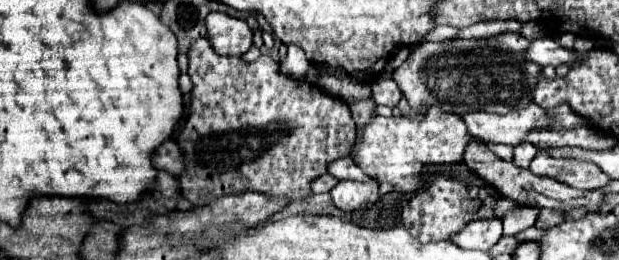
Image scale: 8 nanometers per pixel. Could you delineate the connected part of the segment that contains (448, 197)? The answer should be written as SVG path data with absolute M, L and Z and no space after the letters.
M432 174L426 180L426 188L418 190L416 196L404 206L402 224L420 242L448 240L452 234L460 232L460 228L464 228L470 220L474 220L474 218L492 218L494 216L492 202L494 202L494 198L488 196L486 188L464 186L458 180Z

